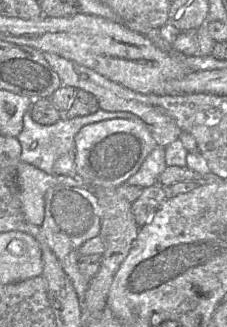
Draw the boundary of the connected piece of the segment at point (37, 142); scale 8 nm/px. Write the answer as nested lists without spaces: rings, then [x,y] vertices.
[[[99,109],[93,114],[81,117],[75,117],[72,119],[64,119],[57,121],[52,125],[41,125],[36,123],[29,112],[29,110],[23,116],[23,128],[19,135],[16,137],[21,145],[21,162],[31,164],[43,172],[53,175],[53,166],[55,161],[62,155],[74,152],[75,149],[75,136],[80,129],[86,125],[93,124],[100,121],[110,119],[139,119],[131,112],[108,112]]]

